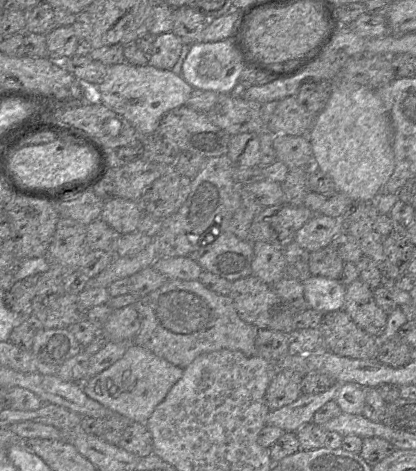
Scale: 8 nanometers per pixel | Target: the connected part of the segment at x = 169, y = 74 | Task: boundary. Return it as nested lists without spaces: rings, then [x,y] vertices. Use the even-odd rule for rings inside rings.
[[[125,61],[110,65],[106,78],[97,87],[89,88],[93,92],[93,99],[124,117],[141,136],[156,133],[163,115],[187,105],[194,90],[182,75],[171,69],[160,69],[150,64],[137,66]]]

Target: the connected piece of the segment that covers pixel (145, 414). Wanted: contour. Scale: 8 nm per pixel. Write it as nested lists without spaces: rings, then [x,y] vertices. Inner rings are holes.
[[[132,342],[124,355],[110,367],[81,383],[92,400],[132,422],[146,423],[170,389],[181,379],[184,369]]]

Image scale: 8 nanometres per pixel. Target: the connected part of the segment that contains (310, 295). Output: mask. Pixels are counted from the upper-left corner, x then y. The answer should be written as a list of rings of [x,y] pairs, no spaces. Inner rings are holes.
[[[311,275],[302,283],[311,309],[322,313],[344,309],[346,286],[339,279]]]

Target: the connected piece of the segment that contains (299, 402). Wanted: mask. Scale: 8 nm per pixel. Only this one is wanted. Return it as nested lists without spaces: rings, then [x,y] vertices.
[[[336,382],[330,389],[320,394],[301,394],[293,403],[270,411],[266,425],[279,427],[286,433],[297,432],[302,426],[312,422],[314,414],[322,406],[336,398],[343,384],[345,383]]]

